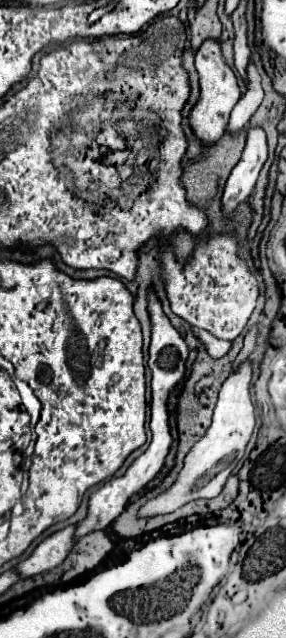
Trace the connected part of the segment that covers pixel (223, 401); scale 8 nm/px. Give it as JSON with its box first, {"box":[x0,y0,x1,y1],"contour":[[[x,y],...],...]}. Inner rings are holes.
{"box":[138,360,254,518],"contour":[[[244,360],[222,384],[220,394],[218,394],[218,402],[214,408],[214,416],[212,416],[212,424],[206,430],[206,434],[190,448],[190,452],[184,458],[184,468],[180,470],[176,482],[166,488],[160,496],[148,500],[140,510],[138,510],[138,518],[152,518],[152,516],[160,516],[160,514],[170,514],[174,510],[178,510],[180,506],[192,502],[192,500],[200,500],[200,498],[216,498],[230,472],[234,470],[234,466],[240,462],[240,458],[244,456],[246,444],[252,436],[254,430],[254,404],[250,398],[250,380],[252,380],[252,360]]]}

